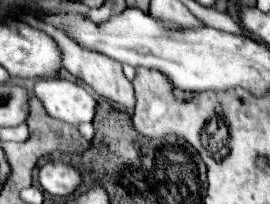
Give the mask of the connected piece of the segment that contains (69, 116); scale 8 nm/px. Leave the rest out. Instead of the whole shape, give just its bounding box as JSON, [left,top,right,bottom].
[34,78,96,126]

